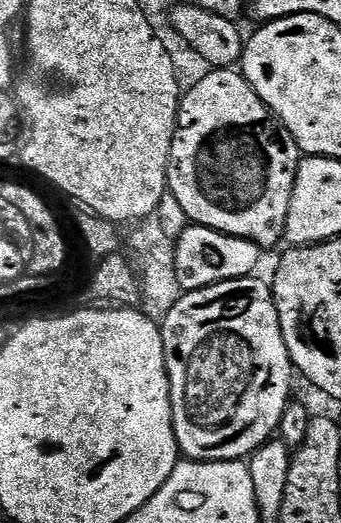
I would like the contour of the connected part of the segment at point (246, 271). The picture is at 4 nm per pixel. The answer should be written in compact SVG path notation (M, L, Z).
M189 224L174 243L174 274L182 292L203 290L205 286L215 286L228 280L251 277L256 268L260 247L246 238L237 238L224 232L216 232L207 226Z

